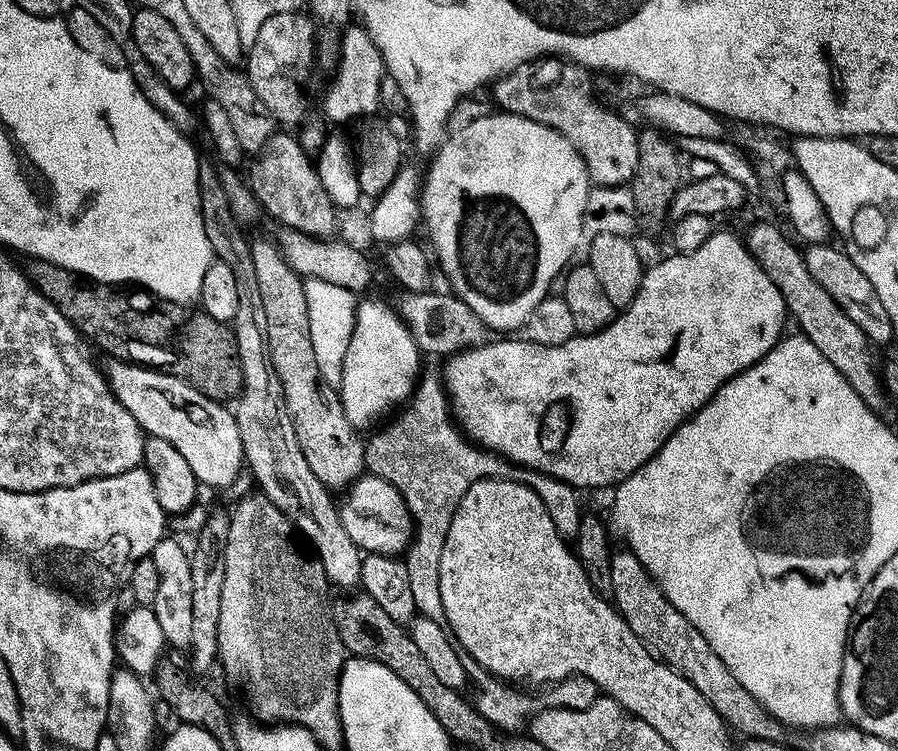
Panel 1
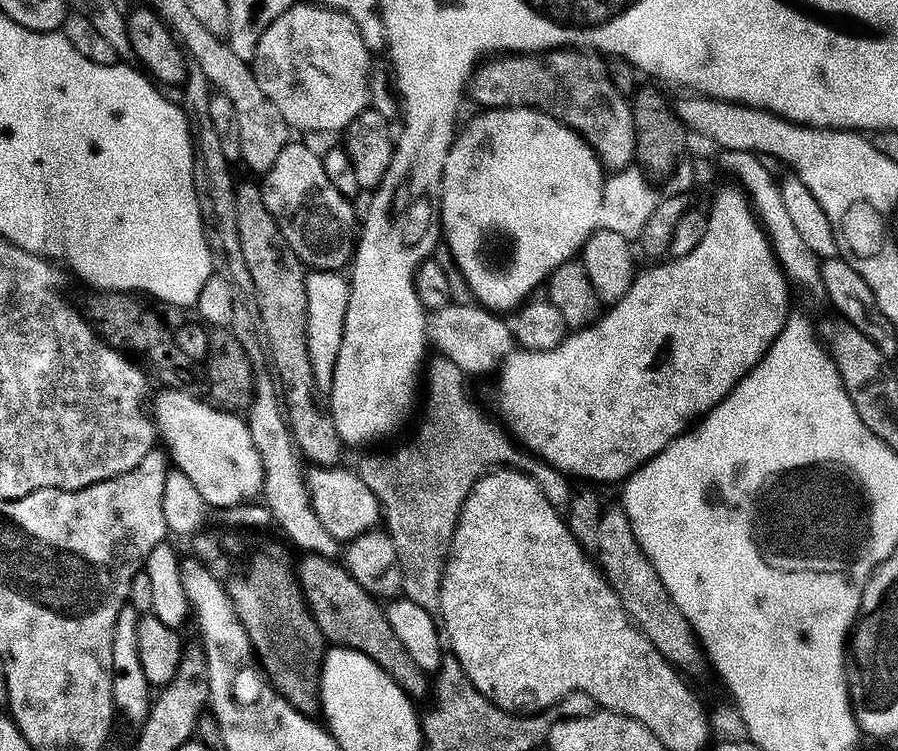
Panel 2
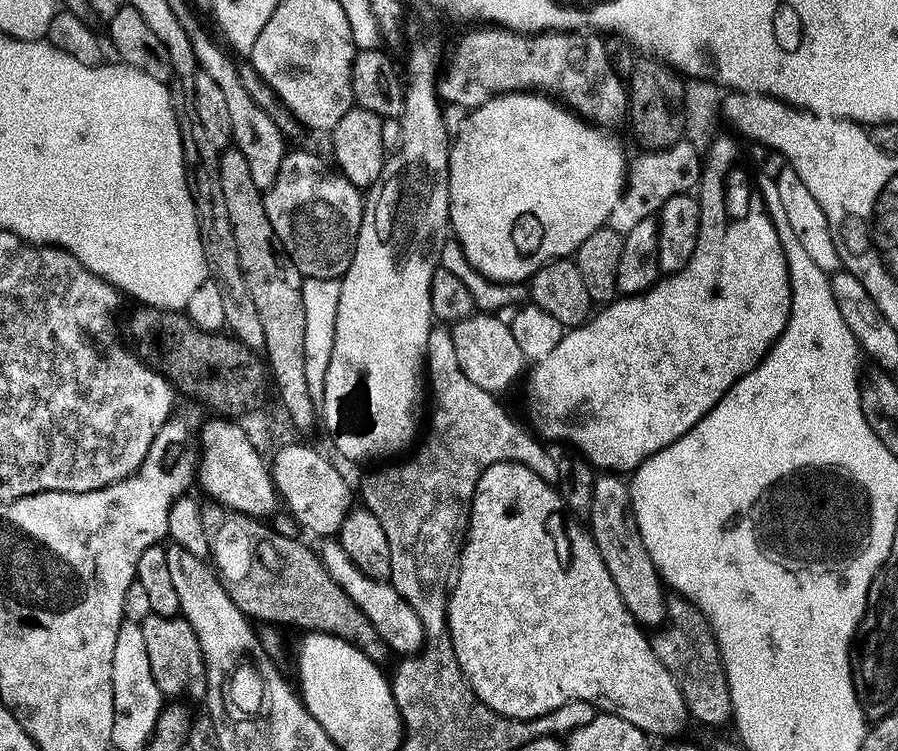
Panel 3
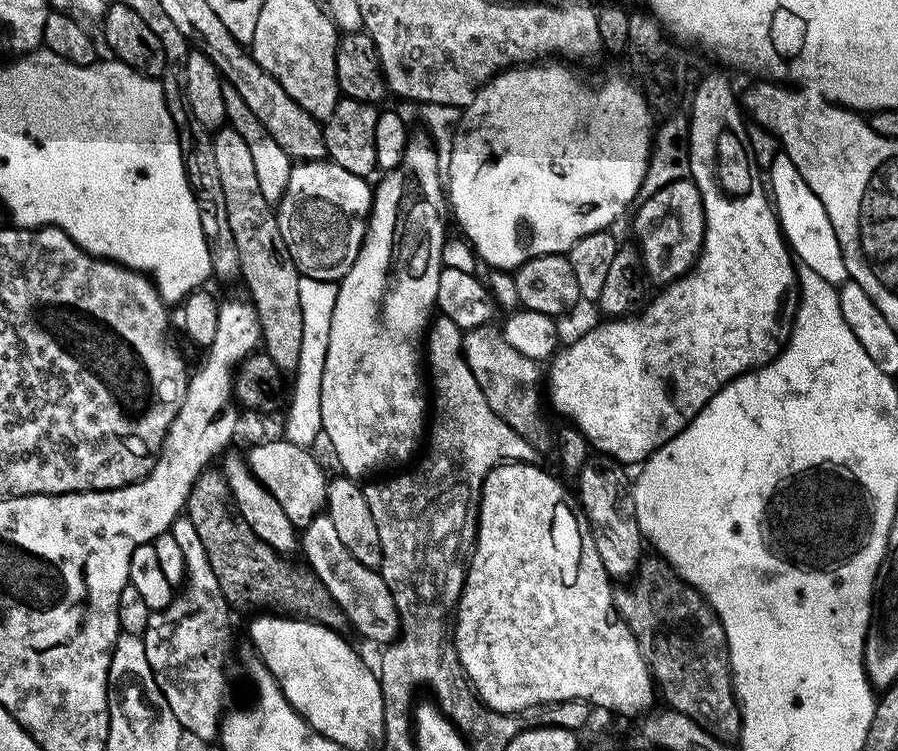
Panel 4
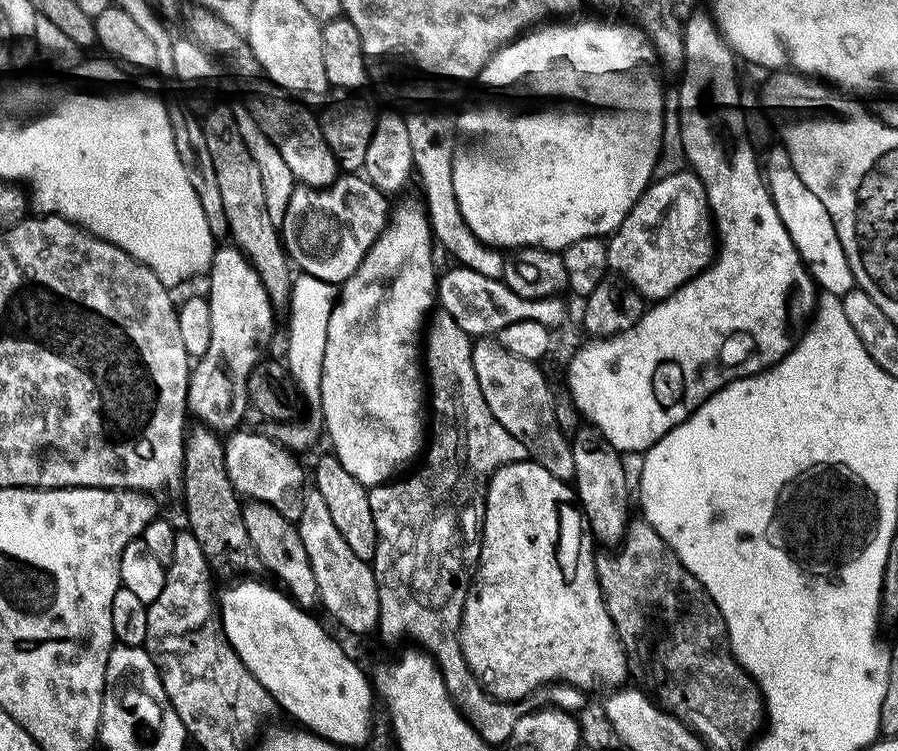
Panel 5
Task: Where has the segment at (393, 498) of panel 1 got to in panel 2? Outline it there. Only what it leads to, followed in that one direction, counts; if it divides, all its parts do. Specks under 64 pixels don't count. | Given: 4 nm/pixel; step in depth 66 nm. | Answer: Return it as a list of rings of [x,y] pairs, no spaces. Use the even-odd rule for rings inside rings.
[[[315,465],[307,469],[304,477],[313,511],[324,528],[337,541],[352,540],[381,523],[380,503],[358,476],[357,471],[348,471],[344,466]]]

